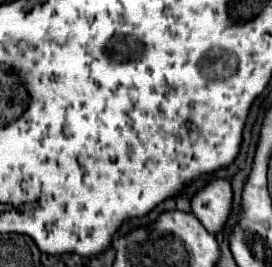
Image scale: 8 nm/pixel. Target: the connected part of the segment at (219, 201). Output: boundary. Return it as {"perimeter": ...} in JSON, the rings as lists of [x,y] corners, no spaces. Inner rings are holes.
{"perimeter":[[[213,179],[205,189],[201,189],[191,199],[191,209],[195,217],[211,231],[221,233],[231,209],[233,209],[233,189],[225,179]]]}

